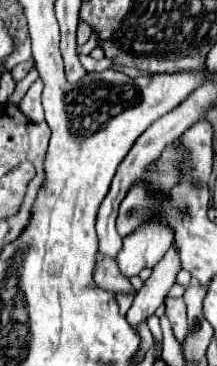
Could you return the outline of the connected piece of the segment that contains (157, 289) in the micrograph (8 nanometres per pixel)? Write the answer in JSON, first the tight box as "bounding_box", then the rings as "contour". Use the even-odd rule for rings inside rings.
{"bounding_box":[125,245,181,327],"contour":[[[171,245],[161,263],[157,263],[157,267],[151,269],[151,277],[137,291],[133,305],[125,315],[133,327],[137,327],[141,321],[153,315],[159,305],[163,305],[169,289],[175,285],[175,277],[179,271],[181,271],[181,261],[177,255],[177,247]]]}

